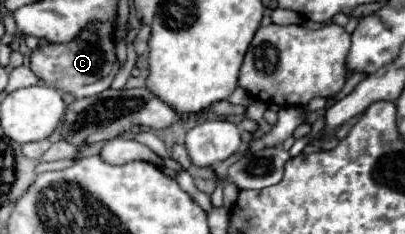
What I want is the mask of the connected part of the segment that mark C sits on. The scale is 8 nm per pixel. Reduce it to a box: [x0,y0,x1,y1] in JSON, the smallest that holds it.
[31,24,119,96]

